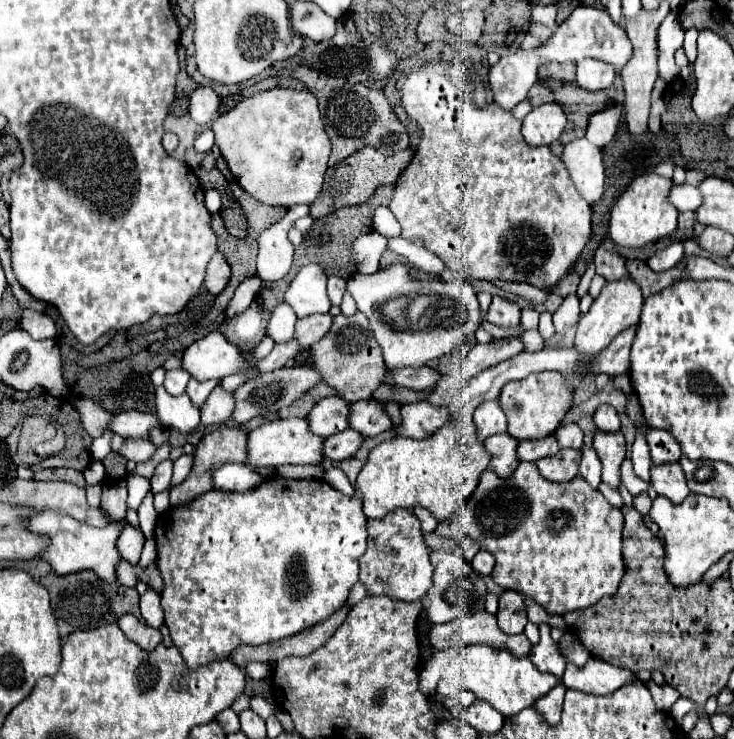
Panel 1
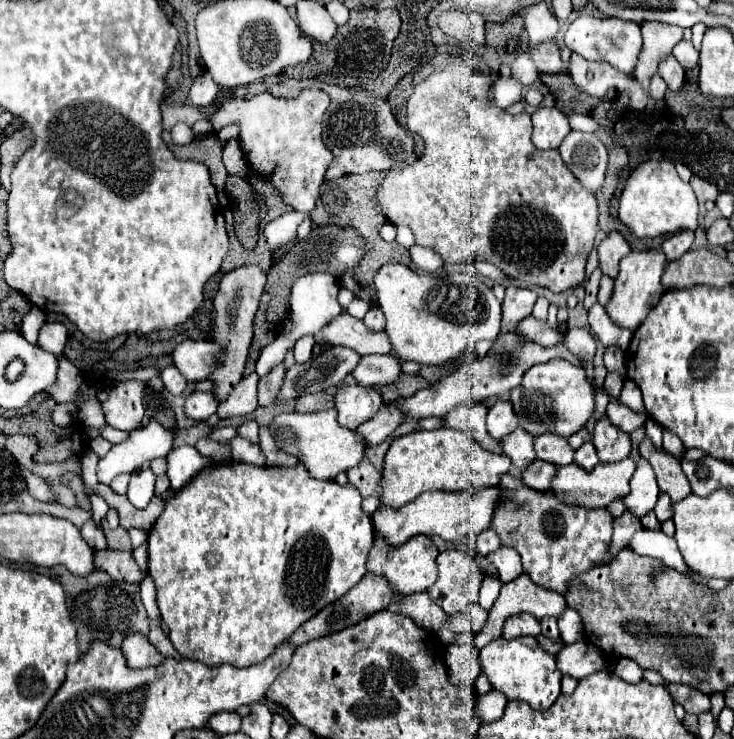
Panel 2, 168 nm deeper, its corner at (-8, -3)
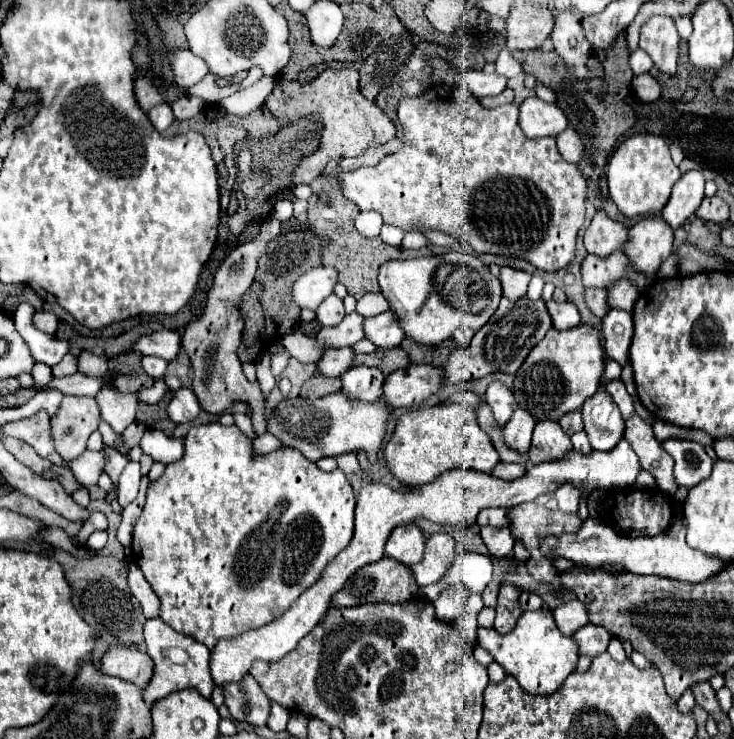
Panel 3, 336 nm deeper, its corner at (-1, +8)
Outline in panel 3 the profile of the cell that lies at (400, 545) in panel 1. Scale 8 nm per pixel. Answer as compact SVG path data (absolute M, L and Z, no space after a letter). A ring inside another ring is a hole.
M414 523L400 525L392 531L384 555L396 559L406 567L412 567L422 559L424 545L426 545L426 535Z

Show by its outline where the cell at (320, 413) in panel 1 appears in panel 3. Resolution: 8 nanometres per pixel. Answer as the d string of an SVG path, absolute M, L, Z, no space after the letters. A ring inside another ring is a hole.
M356 365L340 379L342 379L342 393L346 393L350 401L374 403L382 393L382 383L386 377L382 375L380 369Z

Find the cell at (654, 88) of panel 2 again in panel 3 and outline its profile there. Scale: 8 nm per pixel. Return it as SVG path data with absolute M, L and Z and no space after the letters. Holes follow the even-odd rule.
M636 49L630 53L630 67L634 71L634 75L642 75L642 73L648 73L652 69L652 59L642 51L642 49Z

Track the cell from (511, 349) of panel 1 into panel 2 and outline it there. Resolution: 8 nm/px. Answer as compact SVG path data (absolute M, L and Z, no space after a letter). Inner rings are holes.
M535 316L525 318L521 324L517 324L517 330L521 332L521 336L525 336L527 340L533 340L541 346L553 346L559 344L559 340L563 340L565 330L559 326L549 326L547 320L537 320Z

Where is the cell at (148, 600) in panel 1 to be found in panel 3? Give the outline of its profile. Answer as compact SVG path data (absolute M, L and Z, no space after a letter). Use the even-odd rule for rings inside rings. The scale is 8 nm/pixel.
M146 621L144 623L144 639L148 647L148 655L154 659L154 677L150 681L150 687L146 689L144 699L148 703L158 701L170 693L182 691L182 689L196 689L202 697L212 697L212 677L210 677L210 649L202 645L200 641L194 641L194 637L186 637L182 633L176 633L170 629L164 621Z

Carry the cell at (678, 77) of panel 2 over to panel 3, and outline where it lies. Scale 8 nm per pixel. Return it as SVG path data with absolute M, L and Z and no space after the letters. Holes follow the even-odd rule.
M652 17L644 23L640 33L640 47L652 57L654 65L668 73L676 73L676 59L678 59L678 33L674 21L668 17Z

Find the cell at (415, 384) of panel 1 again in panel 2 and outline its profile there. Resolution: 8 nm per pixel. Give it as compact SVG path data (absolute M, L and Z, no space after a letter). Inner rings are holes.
M389 354L389 356L363 356L351 372L351 376L361 386L393 384L393 380L397 380L399 374L401 374L399 362L393 354Z

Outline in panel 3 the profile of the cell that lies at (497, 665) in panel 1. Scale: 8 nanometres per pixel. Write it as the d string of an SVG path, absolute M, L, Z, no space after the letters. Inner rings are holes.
M526 611L518 625L506 633L498 635L496 629L478 629L478 645L484 647L498 665L504 667L504 673L512 675L518 685L530 695L550 695L562 681L574 671L578 661L578 649L572 637L564 637L556 625L550 611Z

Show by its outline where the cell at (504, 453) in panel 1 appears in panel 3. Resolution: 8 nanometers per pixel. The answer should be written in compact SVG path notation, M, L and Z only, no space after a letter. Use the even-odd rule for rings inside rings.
M516 409L512 419L502 427L506 445L510 445L510 449L526 455L532 445L534 425L536 425L536 421L524 409Z

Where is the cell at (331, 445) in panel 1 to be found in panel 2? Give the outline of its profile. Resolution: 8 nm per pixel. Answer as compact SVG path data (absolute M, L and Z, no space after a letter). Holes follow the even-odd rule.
M383 402L383 406L379 408L379 412L365 424L361 424L357 428L357 432L361 432L361 436L365 436L367 446L377 446L381 444L401 422L405 420L405 416L401 414L401 410L397 408L397 404L393 402Z

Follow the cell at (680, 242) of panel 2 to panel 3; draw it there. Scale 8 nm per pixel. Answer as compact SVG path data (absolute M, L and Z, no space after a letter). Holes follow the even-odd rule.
M688 171L686 175L682 175L682 181L674 185L670 201L660 213L672 229L682 227L684 221L696 213L704 199L704 181L706 179L700 171Z

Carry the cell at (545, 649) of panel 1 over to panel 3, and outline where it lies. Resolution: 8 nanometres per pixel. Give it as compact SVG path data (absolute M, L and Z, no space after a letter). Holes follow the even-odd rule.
M584 625L582 629L578 629L574 633L578 653L588 655L592 659L598 657L598 653L606 651L610 639L612 639L612 635L604 627L596 627L596 625Z

